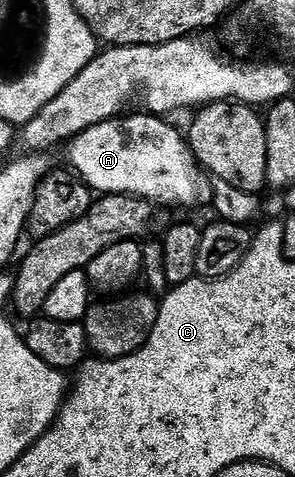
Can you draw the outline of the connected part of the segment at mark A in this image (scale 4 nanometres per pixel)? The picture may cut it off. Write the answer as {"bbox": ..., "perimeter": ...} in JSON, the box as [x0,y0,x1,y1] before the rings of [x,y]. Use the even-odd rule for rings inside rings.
{"bbox":[67,112,202,207],"perimeter":[[[139,112],[127,116],[111,118],[109,122],[94,124],[67,143],[67,165],[88,185],[88,189],[97,195],[129,194],[132,198],[144,198],[157,207],[192,206],[200,198],[200,174],[202,167],[196,161],[196,155],[188,147],[188,139],[171,126],[171,121],[163,117]]]}

